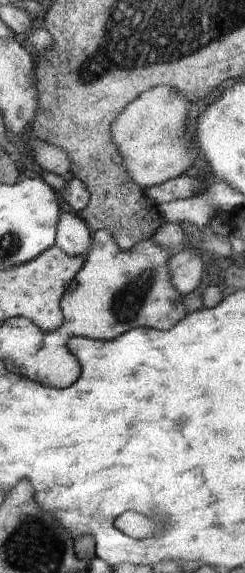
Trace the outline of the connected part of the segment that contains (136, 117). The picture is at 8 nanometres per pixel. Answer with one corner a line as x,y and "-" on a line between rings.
159,86
130,102
111,125
112,139
124,165
143,189
185,175
193,166
194,155
185,140
185,118
189,108
191,104
175,88

